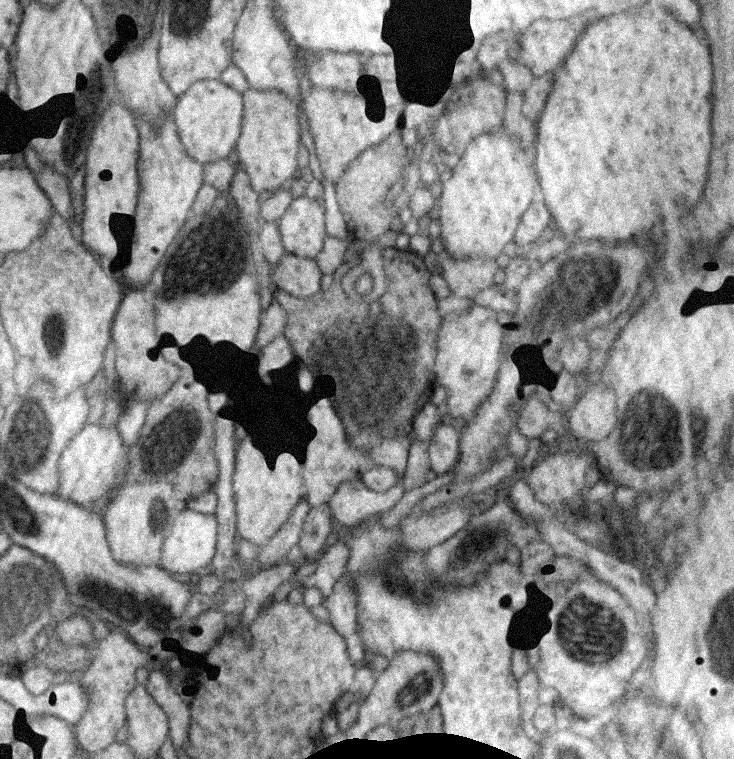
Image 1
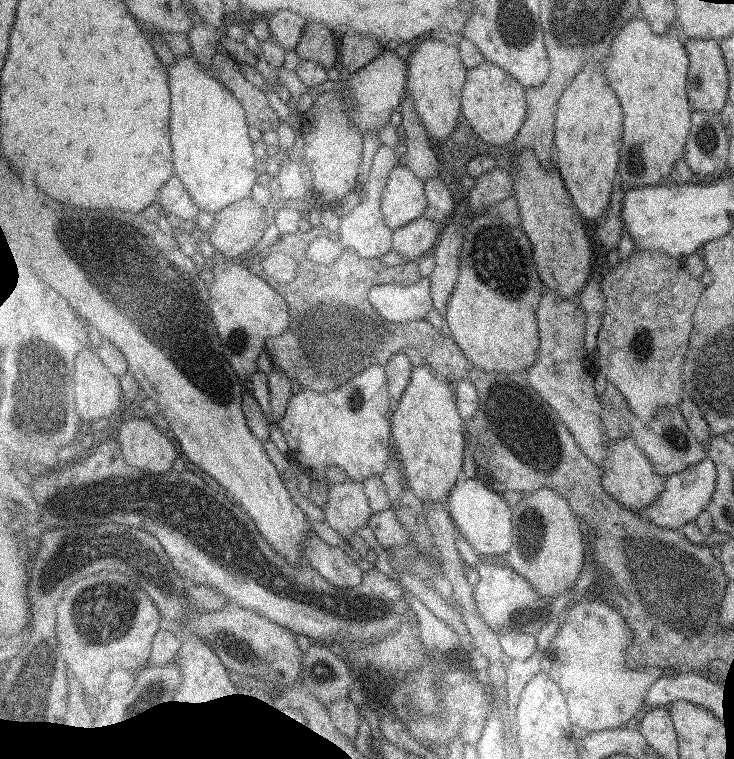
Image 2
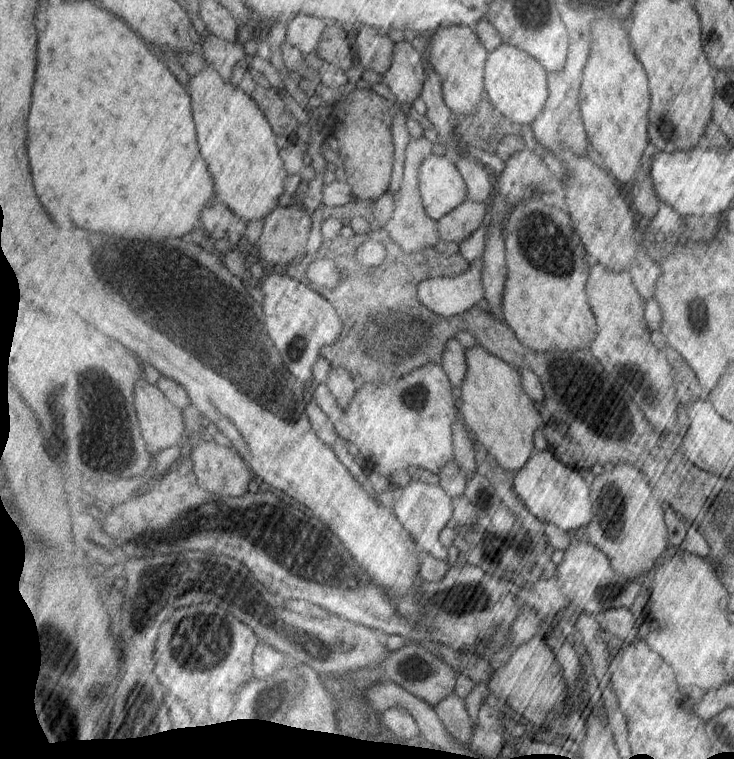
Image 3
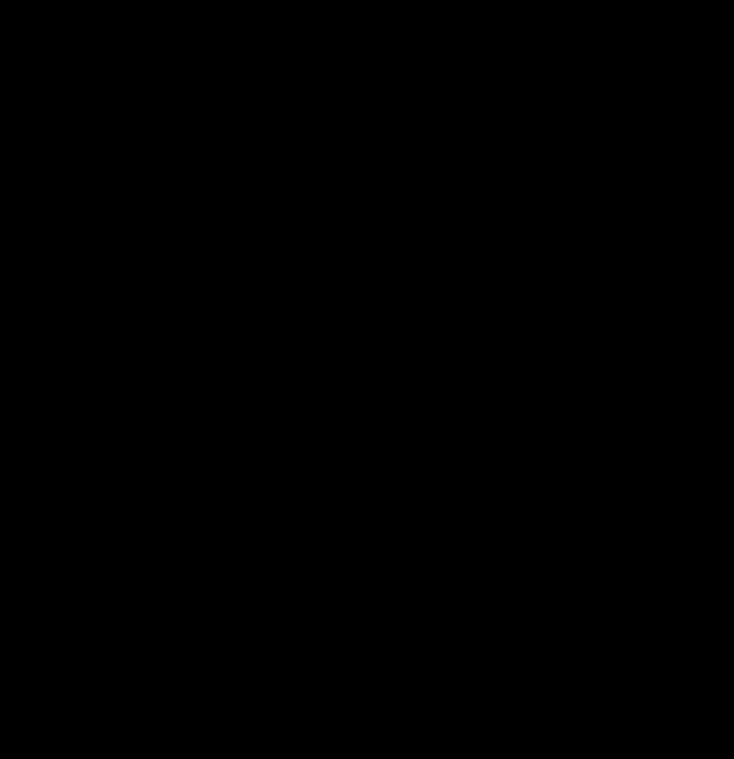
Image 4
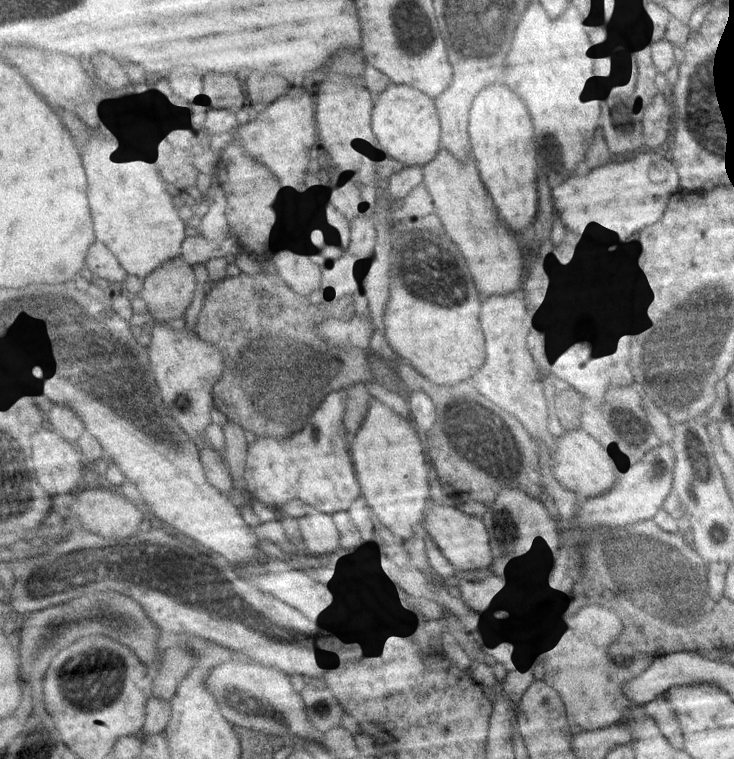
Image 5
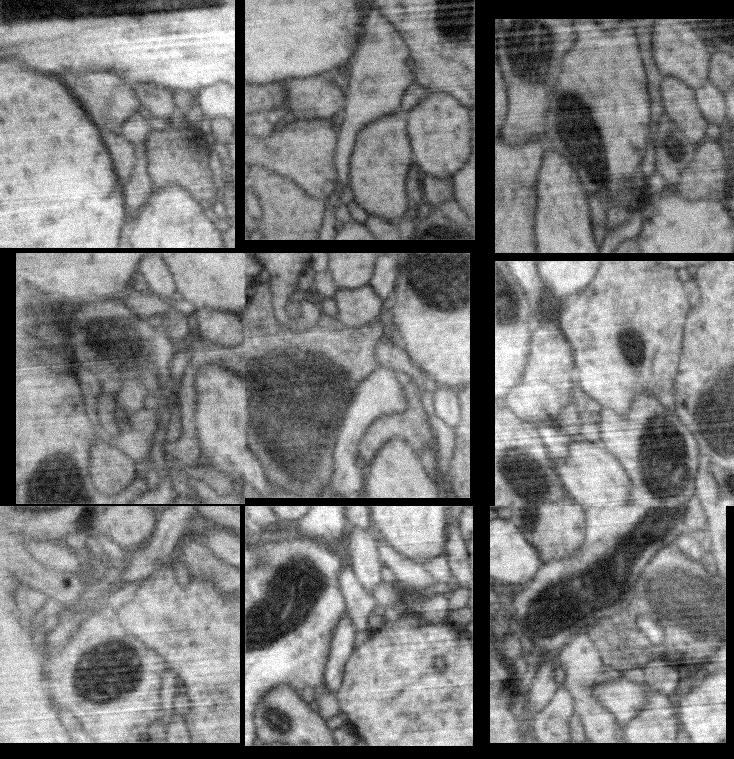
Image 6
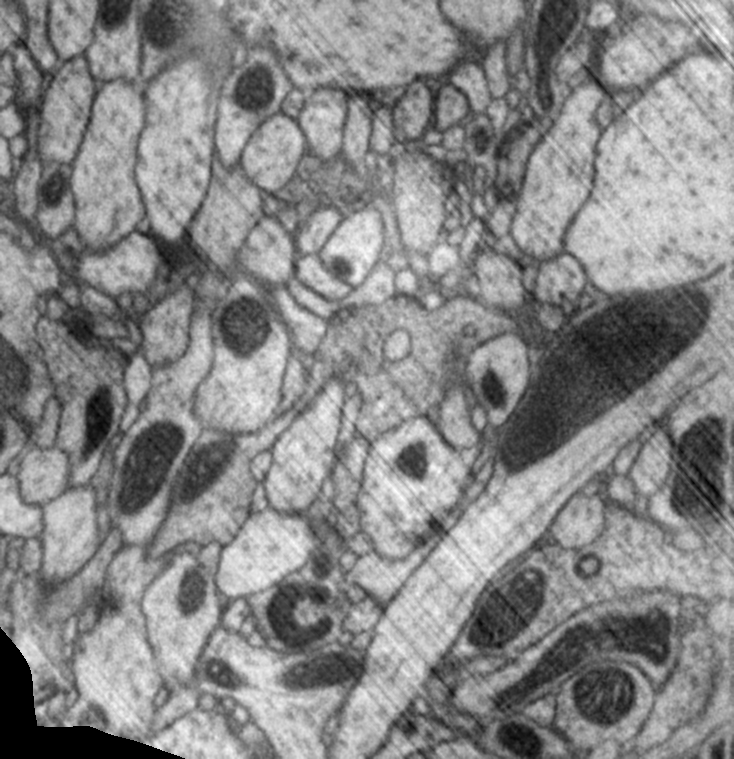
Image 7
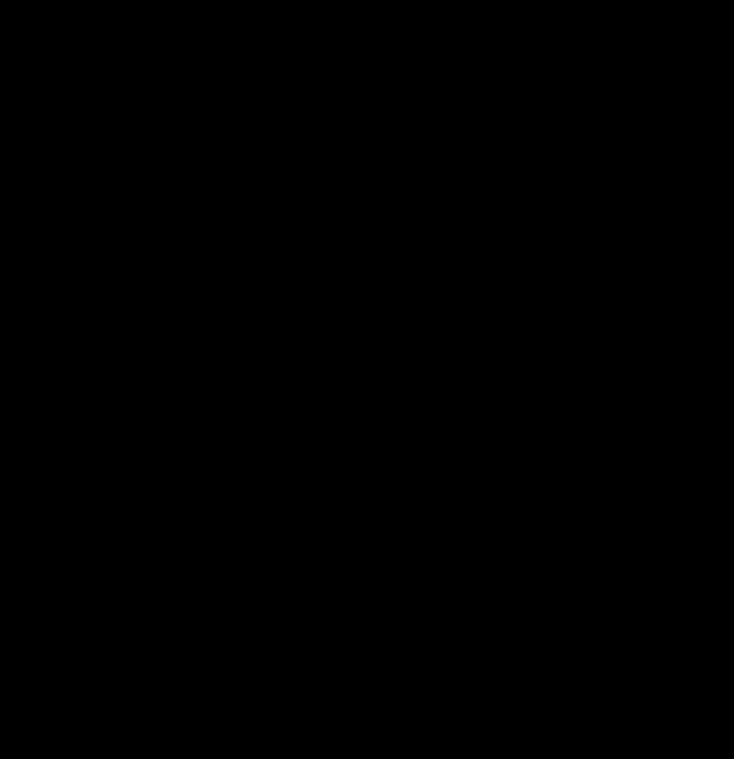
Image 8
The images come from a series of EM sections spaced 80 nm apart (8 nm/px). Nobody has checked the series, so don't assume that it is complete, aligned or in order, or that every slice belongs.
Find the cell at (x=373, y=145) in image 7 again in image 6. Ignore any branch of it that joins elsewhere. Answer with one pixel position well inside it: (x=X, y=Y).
(x=306, y=151)

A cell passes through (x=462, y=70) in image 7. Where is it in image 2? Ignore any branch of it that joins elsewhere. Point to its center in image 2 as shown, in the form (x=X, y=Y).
(x=288, y=28)

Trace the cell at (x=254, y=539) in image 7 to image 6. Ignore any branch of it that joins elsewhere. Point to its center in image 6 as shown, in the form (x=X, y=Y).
(x=505, y=554)

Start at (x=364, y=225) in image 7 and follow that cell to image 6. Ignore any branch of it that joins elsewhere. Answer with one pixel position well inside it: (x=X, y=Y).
(x=353, y=262)

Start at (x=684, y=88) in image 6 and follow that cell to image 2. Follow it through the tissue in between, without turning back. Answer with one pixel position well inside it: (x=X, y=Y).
(x=709, y=81)

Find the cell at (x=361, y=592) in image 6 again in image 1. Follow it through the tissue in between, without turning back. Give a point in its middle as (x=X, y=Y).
(x=331, y=564)

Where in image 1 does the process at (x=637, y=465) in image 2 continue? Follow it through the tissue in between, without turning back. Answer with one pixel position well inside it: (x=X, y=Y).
(x=87, y=467)

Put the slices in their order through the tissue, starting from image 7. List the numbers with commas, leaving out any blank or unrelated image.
7, 3, 2, 5, 1, 6

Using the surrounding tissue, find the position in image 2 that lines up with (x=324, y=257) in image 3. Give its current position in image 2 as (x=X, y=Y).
(x=280, y=250)

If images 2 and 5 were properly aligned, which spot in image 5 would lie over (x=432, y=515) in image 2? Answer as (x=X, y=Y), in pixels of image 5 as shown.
(x=405, y=540)

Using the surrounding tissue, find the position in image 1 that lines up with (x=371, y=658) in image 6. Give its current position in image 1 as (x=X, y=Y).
(x=317, y=636)

